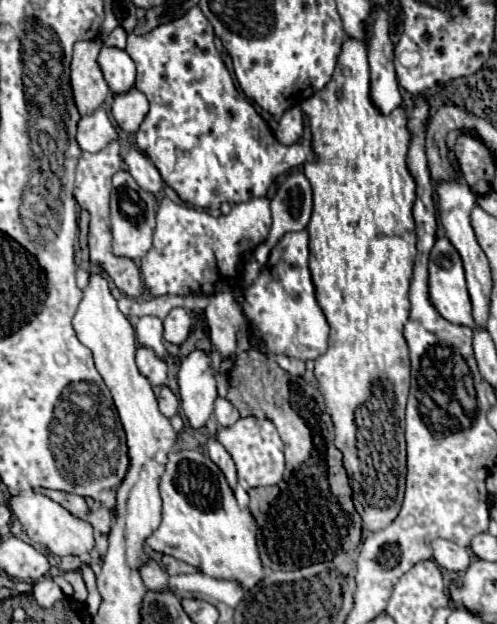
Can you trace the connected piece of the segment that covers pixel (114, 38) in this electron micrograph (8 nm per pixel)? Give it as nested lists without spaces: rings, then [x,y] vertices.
[[[117,28],[117,30],[113,30],[109,34],[109,38],[105,40],[105,46],[115,46],[115,48],[123,50],[125,48],[125,40],[127,40],[127,34],[123,32],[123,28]]]

